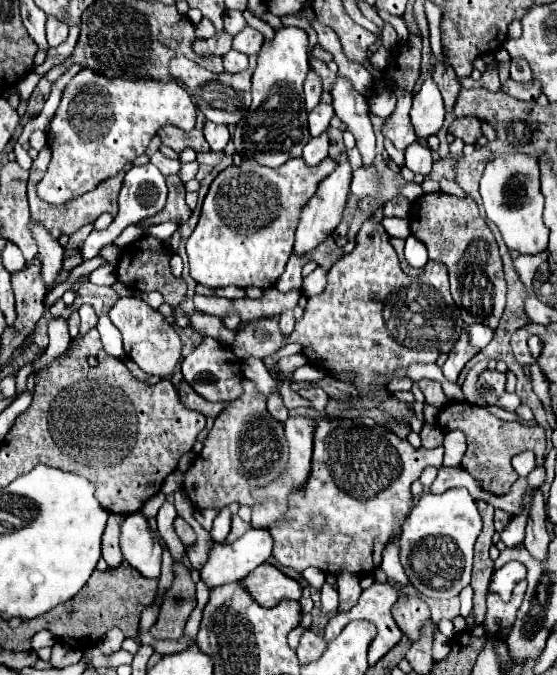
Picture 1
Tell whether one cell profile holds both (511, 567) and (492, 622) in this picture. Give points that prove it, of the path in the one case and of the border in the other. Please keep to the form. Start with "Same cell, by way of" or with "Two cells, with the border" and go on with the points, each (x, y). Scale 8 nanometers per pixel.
Two cells, with the border (489, 593), (494, 593), (503, 601), (510, 601), (516, 585), (523, 579), (527, 579)

